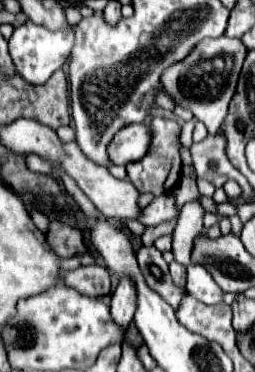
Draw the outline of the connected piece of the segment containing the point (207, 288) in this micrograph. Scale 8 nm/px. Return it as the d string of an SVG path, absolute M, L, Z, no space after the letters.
M199 265L187 267L187 293L203 301L205 305L219 305L223 303L223 291L211 279L209 271Z

